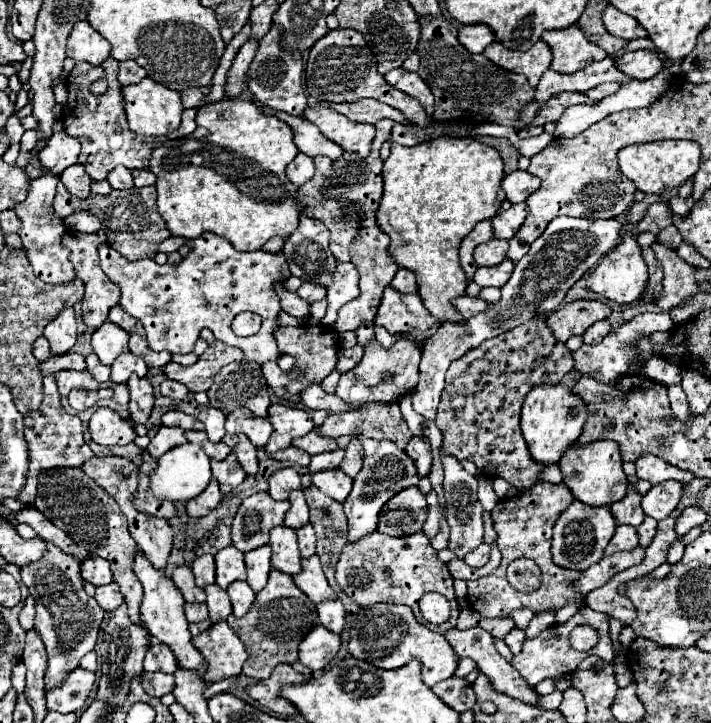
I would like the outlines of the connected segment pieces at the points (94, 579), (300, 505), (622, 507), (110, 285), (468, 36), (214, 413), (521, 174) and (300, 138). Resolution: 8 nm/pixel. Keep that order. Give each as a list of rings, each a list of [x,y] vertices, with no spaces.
[[[88,558],[82,562],[80,568],[80,576],[86,582],[92,582],[94,586],[102,586],[102,584],[110,584],[112,582],[112,570],[110,570],[110,562],[106,562],[104,558]]]
[[[292,490],[290,492],[290,504],[292,504],[292,508],[286,512],[284,526],[298,530],[300,526],[308,524],[308,504],[306,504],[304,492],[302,490]]]
[[[628,484],[626,496],[620,502],[616,502],[616,504],[610,506],[610,510],[612,510],[612,514],[614,514],[614,518],[616,518],[618,524],[640,526],[640,522],[644,520],[644,512],[640,508],[640,498],[642,496],[636,492],[636,486]]]
[[[68,230],[64,234],[64,246],[70,250],[70,258],[72,258],[72,264],[74,264],[74,270],[76,270],[76,276],[84,282],[86,286],[86,294],[82,298],[82,320],[86,326],[90,328],[100,328],[104,322],[106,322],[106,316],[108,316],[108,310],[112,306],[118,304],[120,300],[120,290],[114,282],[110,282],[106,278],[106,274],[102,272],[100,264],[98,264],[98,246],[106,242],[106,234],[104,230],[100,232],[94,232],[94,234],[84,234],[84,232],[76,232],[76,230]]]
[[[464,24],[458,30],[458,40],[468,52],[480,54],[488,44],[496,40],[496,34],[494,30],[488,30],[486,24]]]
[[[204,408],[198,418],[204,422],[206,426],[206,434],[212,442],[220,442],[226,434],[224,430],[224,422],[226,422],[226,416],[222,410],[216,410],[216,408]]]
[[[516,170],[512,174],[508,174],[504,180],[502,180],[502,188],[506,192],[506,198],[512,202],[512,204],[518,204],[518,202],[526,202],[526,198],[538,190],[540,186],[540,178],[526,172],[526,170]]]
[[[262,106],[262,110],[264,110],[266,114],[274,114],[274,116],[278,116],[280,120],[290,122],[290,126],[292,126],[292,130],[294,130],[294,144],[296,144],[298,150],[304,152],[306,156],[312,156],[312,158],[314,158],[314,156],[328,156],[330,160],[336,160],[336,158],[340,158],[340,156],[344,154],[344,150],[342,150],[336,142],[324,138],[324,136],[320,134],[320,130],[318,130],[316,126],[312,126],[308,120],[292,118],[290,114],[280,114],[278,110],[268,110],[268,106]]]

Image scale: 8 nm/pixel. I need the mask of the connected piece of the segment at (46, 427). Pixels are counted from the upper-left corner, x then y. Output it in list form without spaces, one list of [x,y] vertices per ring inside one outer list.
[[[44,376],[44,400],[38,406],[38,410],[32,410],[24,416],[24,436],[30,450],[30,470],[28,470],[28,482],[24,490],[18,496],[18,502],[24,506],[34,506],[36,490],[38,490],[38,476],[52,468],[72,468],[80,466],[84,460],[92,458],[94,452],[84,442],[84,428],[78,416],[66,414],[66,410],[60,404],[58,386],[54,382],[54,376]]]

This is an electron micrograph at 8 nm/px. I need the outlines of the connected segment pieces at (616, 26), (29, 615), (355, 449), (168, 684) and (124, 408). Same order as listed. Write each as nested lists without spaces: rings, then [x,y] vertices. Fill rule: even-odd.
[[[608,6],[602,12],[602,22],[612,36],[618,36],[618,38],[624,38],[624,40],[636,40],[636,38],[648,36],[646,30],[636,22],[636,18],[616,10],[614,6]]]
[[[28,596],[28,598],[24,600],[24,608],[22,608],[22,612],[20,612],[20,624],[22,624],[24,630],[30,630],[30,628],[34,626],[34,612],[36,612],[34,606],[36,606],[36,604],[34,604],[34,598]]]
[[[352,438],[350,440],[350,444],[346,446],[346,456],[344,456],[344,460],[342,460],[342,464],[340,464],[340,470],[344,472],[344,474],[348,474],[350,478],[354,478],[358,472],[360,472],[360,468],[362,468],[362,462],[364,462],[364,452],[362,452],[362,442],[358,440],[358,438]]]
[[[142,672],[140,684],[142,684],[142,688],[144,688],[150,696],[160,698],[160,696],[164,696],[164,694],[168,694],[168,692],[172,690],[174,678],[172,678],[172,674],[162,674],[162,672],[154,672],[154,674]]]
[[[106,382],[106,384],[98,384],[98,388],[112,388],[114,390],[114,396],[112,400],[108,400],[108,406],[118,412],[126,422],[132,422],[130,420],[130,412],[128,412],[128,404],[130,404],[130,390],[126,384],[114,384],[114,382]]]

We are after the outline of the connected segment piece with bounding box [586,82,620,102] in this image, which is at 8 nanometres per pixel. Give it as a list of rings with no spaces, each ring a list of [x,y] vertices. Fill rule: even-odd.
[[[610,82],[610,84],[600,84],[600,86],[596,86],[596,88],[592,88],[592,90],[588,90],[586,94],[592,98],[592,100],[602,100],[602,98],[606,98],[606,96],[612,96],[612,94],[616,94],[616,90],[620,90],[620,84],[618,82]]]

